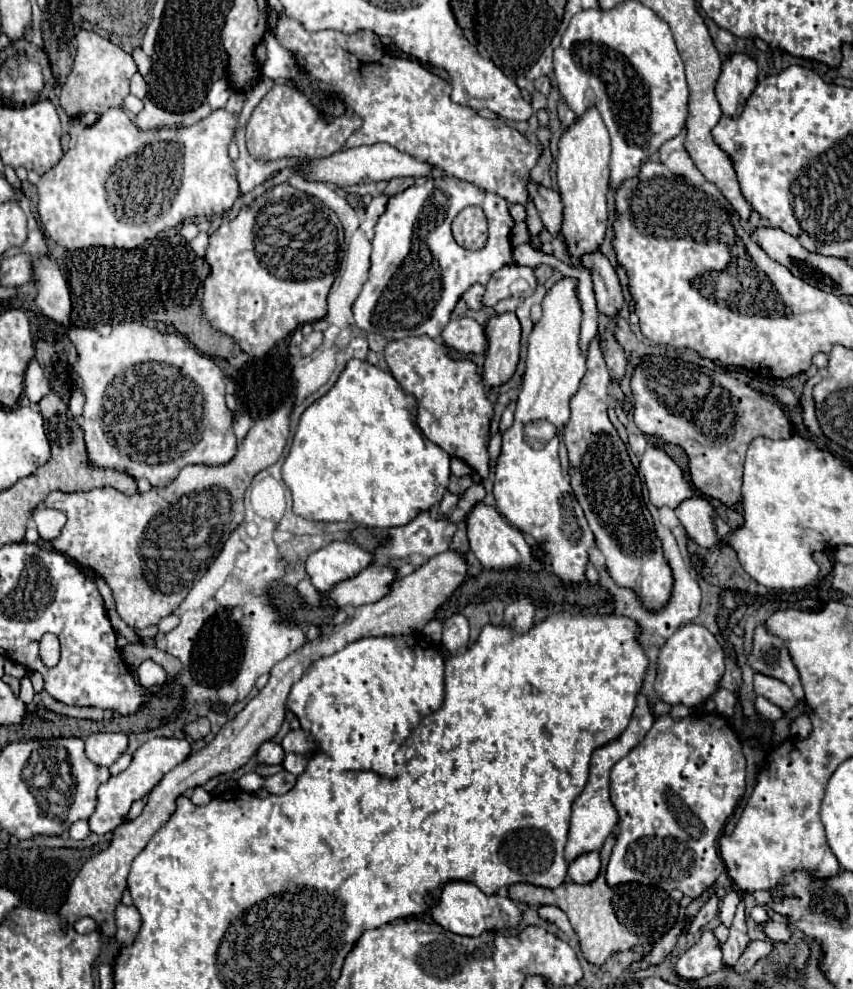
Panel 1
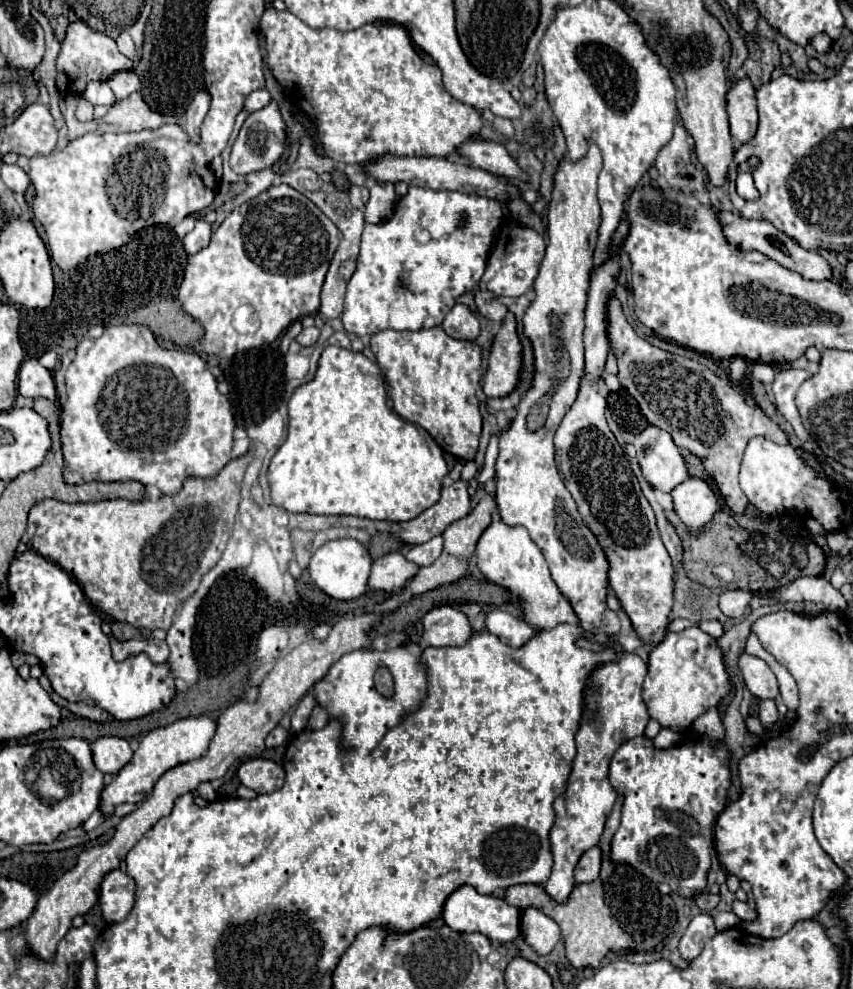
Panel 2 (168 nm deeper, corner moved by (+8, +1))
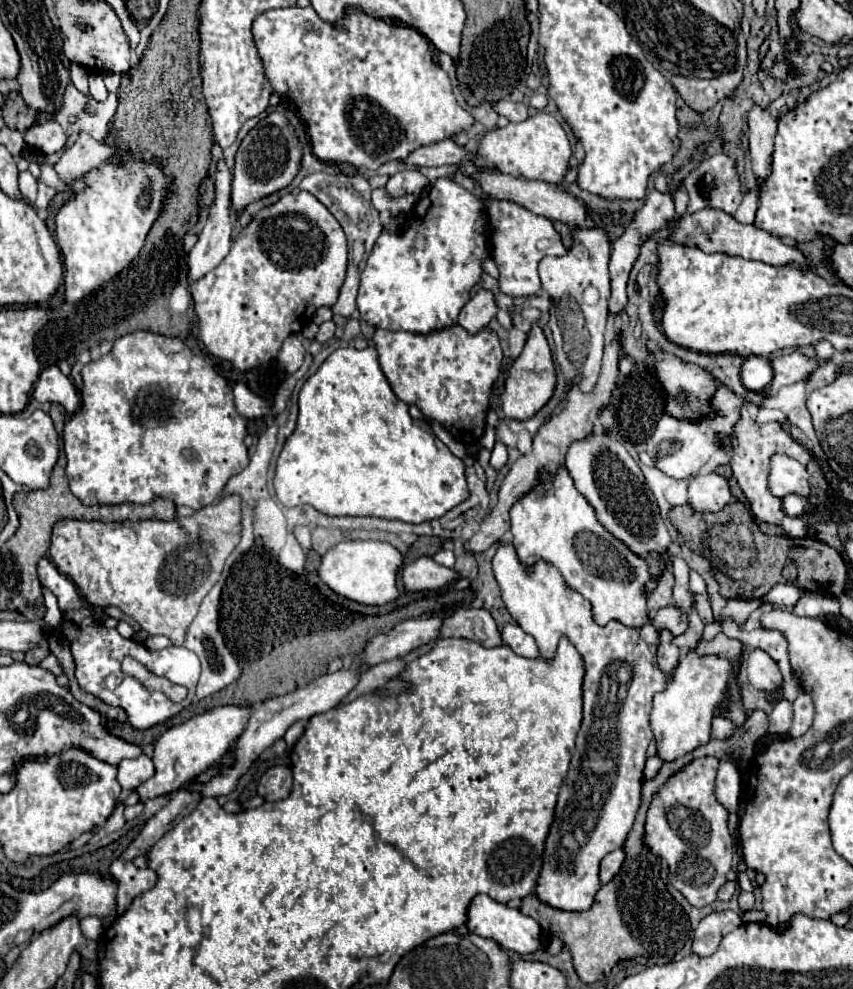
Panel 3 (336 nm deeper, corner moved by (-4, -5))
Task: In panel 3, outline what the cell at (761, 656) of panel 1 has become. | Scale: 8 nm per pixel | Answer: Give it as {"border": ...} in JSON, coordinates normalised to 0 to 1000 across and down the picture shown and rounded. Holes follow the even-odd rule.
{"border":[[[937,702],[937,706],[930,710],[930,718],[932,718],[932,726],[930,726],[930,734],[925,738],[927,744],[941,744],[951,732],[953,732],[953,708],[951,702]]]}

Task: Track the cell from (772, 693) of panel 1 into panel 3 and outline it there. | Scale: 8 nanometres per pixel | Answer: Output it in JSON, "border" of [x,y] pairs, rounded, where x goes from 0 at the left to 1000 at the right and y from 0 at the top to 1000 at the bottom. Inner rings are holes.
{"border":[[[883,657],[876,665],[876,681],[878,690],[894,700],[906,700],[916,694],[916,679],[909,671],[909,667],[894,659],[894,657]]]}

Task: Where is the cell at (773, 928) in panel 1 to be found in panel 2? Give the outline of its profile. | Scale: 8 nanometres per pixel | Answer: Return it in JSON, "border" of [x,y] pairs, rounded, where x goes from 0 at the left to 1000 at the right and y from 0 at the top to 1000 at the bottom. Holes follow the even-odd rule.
{"border":[[[859,910],[859,922],[869,928],[869,930],[873,930],[873,932],[878,932],[878,930],[883,930],[885,928],[885,920],[883,918],[878,918],[873,912],[869,912],[869,910]]]}

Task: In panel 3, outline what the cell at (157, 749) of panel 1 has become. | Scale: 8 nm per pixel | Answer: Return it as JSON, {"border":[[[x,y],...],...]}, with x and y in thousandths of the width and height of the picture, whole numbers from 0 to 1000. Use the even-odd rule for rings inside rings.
{"border":[[[254,714],[240,722],[226,724],[224,728],[196,738],[182,750],[182,760],[179,760],[182,783],[158,799],[163,803],[163,809],[172,811],[191,803],[198,805],[203,799],[210,799],[212,795],[224,791],[229,785],[233,785],[250,772],[254,772],[259,764],[268,758],[268,754],[278,748],[278,744],[287,738],[290,728],[292,728],[292,716]]]}

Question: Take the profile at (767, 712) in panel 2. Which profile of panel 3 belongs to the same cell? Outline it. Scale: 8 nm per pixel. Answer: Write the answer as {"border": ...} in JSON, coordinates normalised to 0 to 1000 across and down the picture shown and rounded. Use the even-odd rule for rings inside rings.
{"border":[[[923,708],[911,710],[906,720],[902,722],[902,742],[911,742],[911,744],[923,742],[927,730],[930,730],[930,714]]]}

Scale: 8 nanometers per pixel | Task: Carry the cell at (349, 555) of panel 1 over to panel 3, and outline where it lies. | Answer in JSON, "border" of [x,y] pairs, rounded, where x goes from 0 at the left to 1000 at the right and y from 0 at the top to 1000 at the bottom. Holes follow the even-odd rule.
{"border":[[[404,546],[390,552],[374,572],[374,584],[397,603],[421,611],[454,611],[468,603],[465,574],[470,572],[470,558],[454,548],[442,546]]]}

